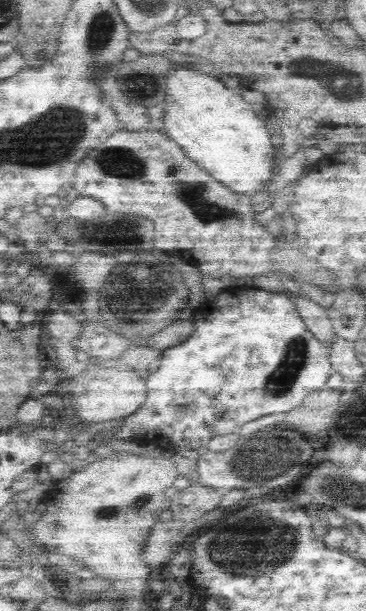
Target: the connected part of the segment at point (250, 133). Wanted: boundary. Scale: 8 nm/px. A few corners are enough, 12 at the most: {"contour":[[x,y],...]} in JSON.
{"contour":[[168,75],[166,139],[236,195],[269,190],[276,149],[240,95]]}

